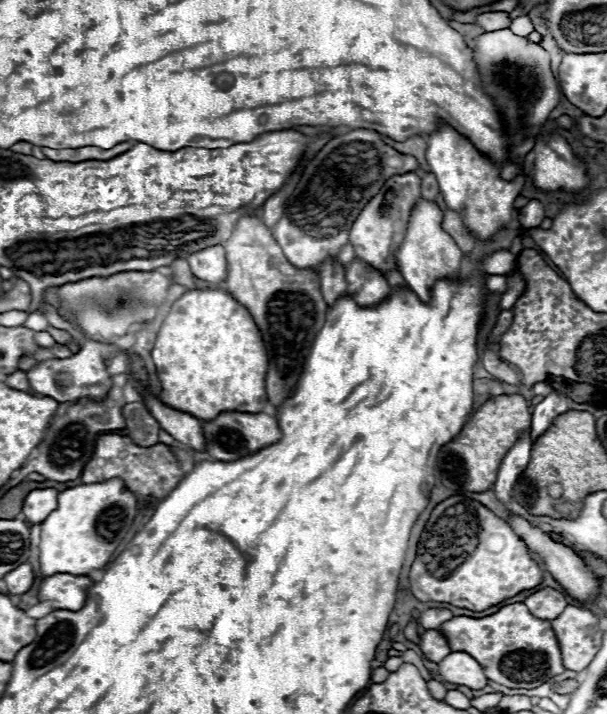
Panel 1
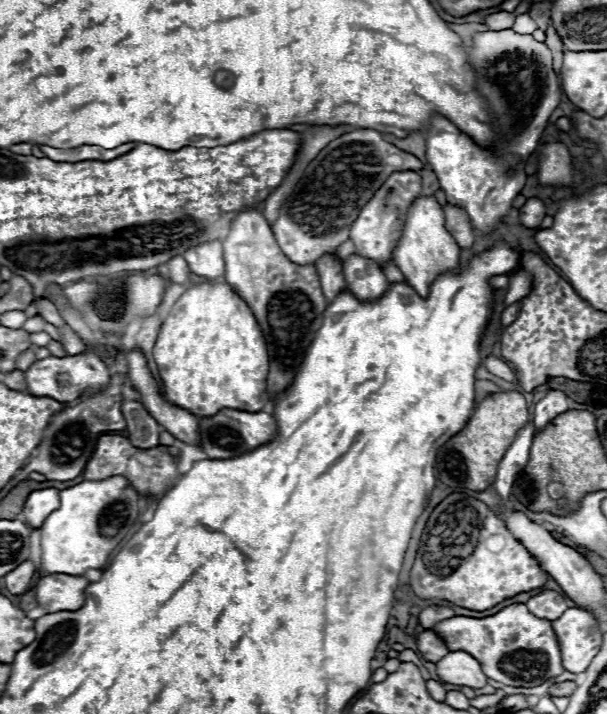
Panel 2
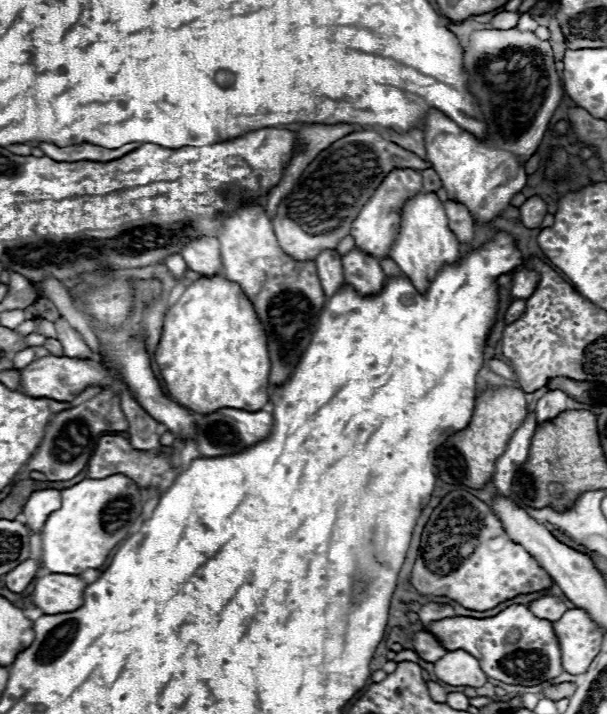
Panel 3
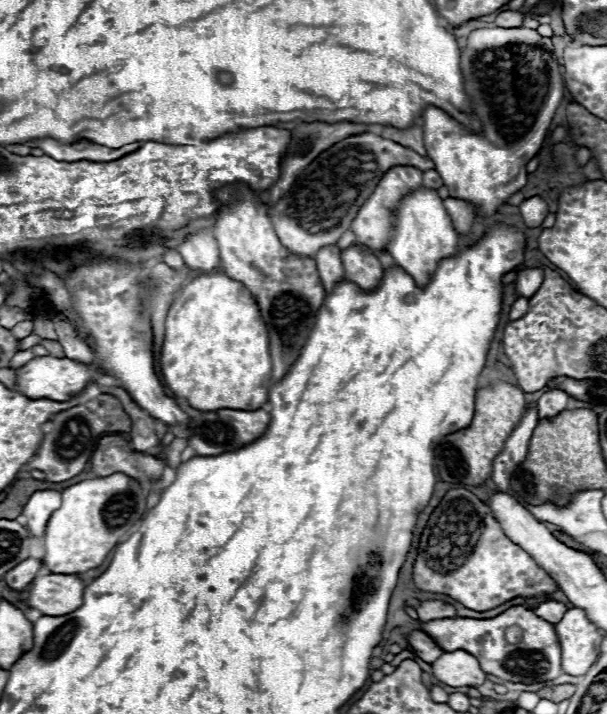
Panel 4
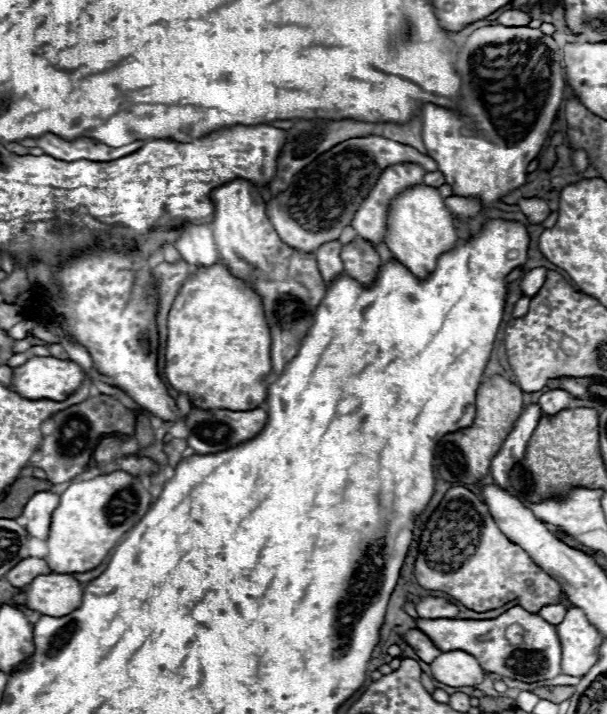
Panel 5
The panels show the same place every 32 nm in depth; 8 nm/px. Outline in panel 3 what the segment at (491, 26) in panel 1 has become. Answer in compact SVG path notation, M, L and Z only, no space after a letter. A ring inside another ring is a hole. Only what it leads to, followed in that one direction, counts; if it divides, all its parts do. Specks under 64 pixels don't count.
M498 12L498 14L494 14L494 18L490 20L490 24L492 24L492 28L496 28L496 30L514 28L516 22L518 22L518 16L520 16L520 14L516 14L516 12Z

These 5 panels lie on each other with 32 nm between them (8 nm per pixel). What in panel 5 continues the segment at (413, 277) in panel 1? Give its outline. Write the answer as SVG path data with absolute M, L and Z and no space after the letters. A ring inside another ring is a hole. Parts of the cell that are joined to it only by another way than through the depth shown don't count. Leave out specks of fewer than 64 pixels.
M420 184L414 188L404 190L388 210L388 236L386 244L392 252L392 256L404 264L416 278L424 280L432 270L436 268L436 262L440 254L446 254L452 250L458 242L452 216L444 204L444 198L440 196L438 188Z

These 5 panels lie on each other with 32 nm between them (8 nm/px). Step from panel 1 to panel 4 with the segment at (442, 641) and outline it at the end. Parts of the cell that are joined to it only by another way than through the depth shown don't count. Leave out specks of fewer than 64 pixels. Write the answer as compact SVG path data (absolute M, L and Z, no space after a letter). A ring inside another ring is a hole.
M416 630L410 634L410 644L416 652L418 658L422 658L424 662L434 662L436 658L440 658L440 654L444 654L444 650L422 630Z

